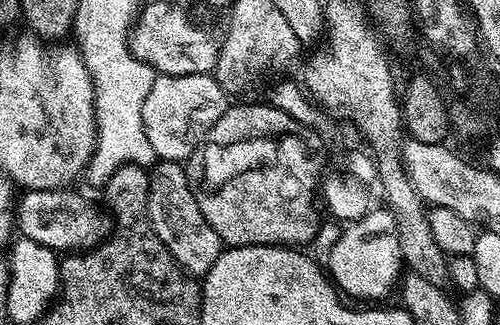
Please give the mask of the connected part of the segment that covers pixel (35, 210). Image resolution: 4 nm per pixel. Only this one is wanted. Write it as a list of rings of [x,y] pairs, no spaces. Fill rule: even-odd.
[[[74,189],[27,190],[16,203],[16,227],[21,238],[31,239],[55,253],[82,253],[93,249],[108,235],[108,219]]]

